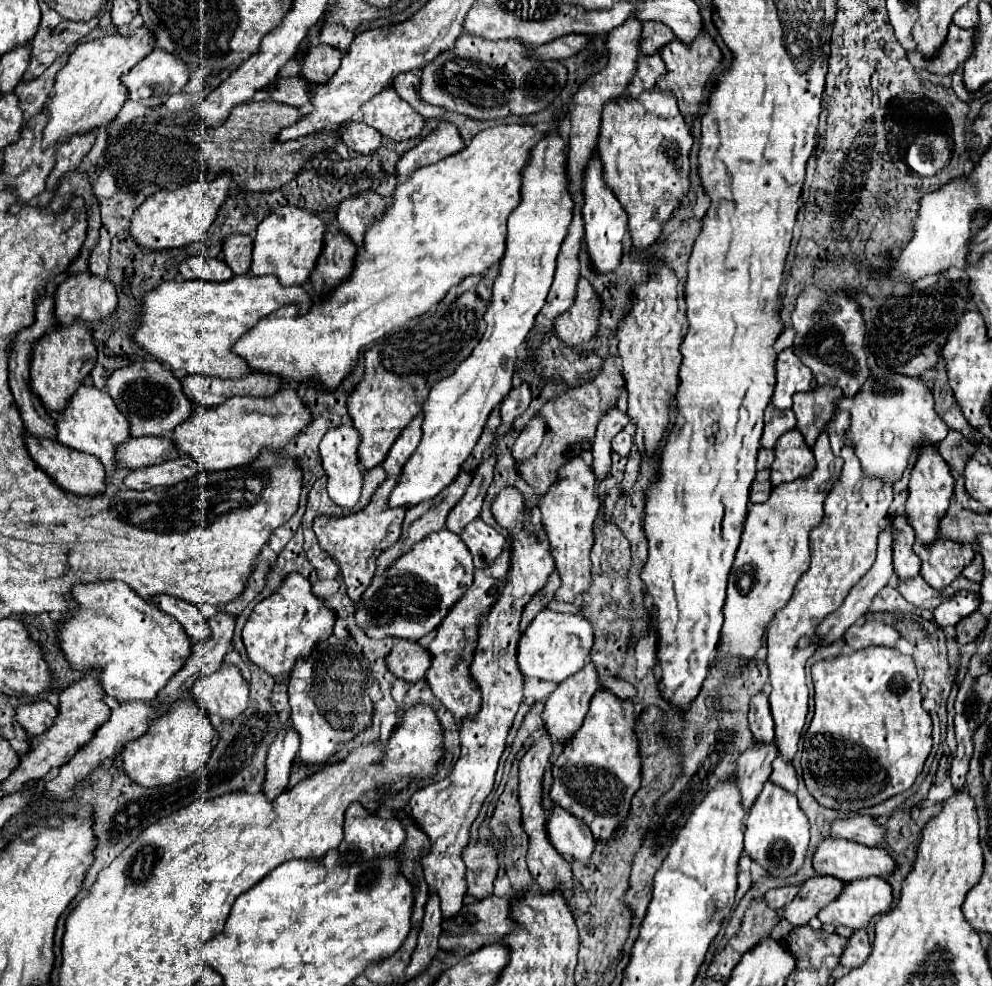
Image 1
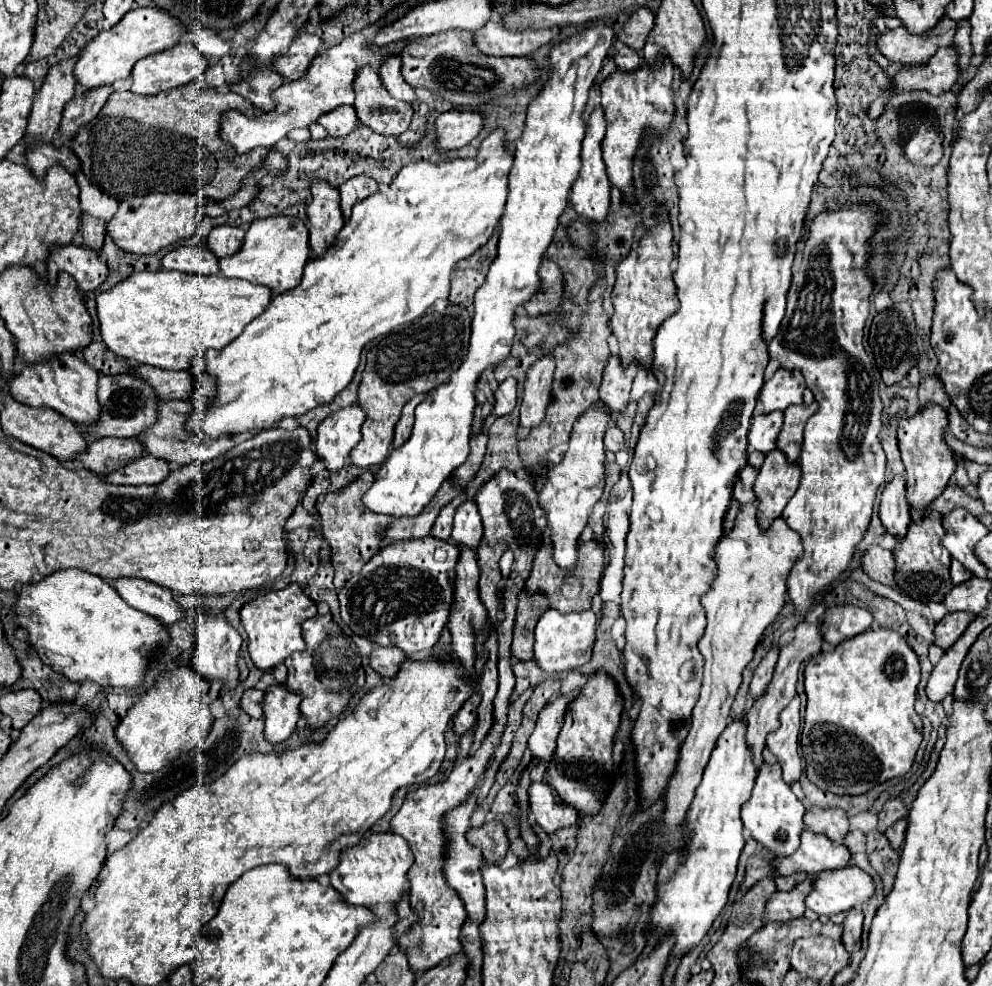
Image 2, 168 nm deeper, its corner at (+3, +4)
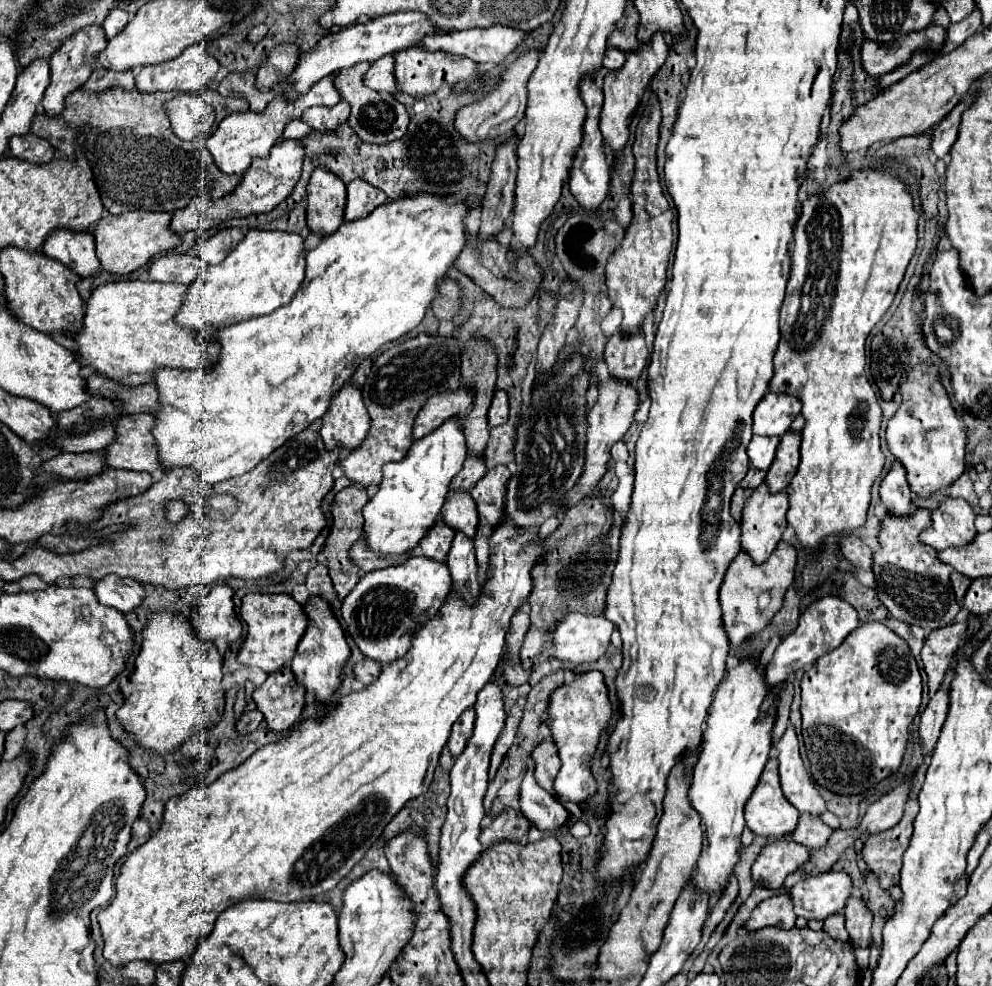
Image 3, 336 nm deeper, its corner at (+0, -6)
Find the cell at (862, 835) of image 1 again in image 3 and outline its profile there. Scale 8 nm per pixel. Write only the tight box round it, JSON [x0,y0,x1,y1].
[791,813,833,849]

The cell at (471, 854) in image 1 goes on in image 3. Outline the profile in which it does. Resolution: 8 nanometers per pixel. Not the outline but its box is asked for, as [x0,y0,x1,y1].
[479,809,531,847]

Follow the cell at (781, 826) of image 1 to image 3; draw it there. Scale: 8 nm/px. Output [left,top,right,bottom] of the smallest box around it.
[745,759,799,837]

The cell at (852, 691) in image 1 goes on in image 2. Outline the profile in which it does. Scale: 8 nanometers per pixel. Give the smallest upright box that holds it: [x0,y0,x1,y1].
[800,627,922,795]

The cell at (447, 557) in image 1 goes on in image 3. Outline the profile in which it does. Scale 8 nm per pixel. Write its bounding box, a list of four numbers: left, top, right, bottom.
[343,555,451,665]

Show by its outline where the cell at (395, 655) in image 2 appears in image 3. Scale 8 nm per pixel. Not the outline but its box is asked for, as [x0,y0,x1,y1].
[353,659,381,685]

